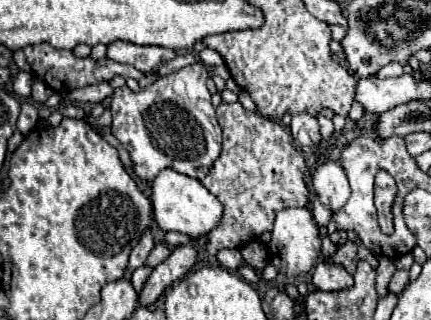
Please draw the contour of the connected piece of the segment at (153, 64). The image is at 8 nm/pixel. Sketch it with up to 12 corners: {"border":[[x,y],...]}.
{"border":[[126,41],[108,45],[106,57],[152,73],[174,59],[172,49]]}

